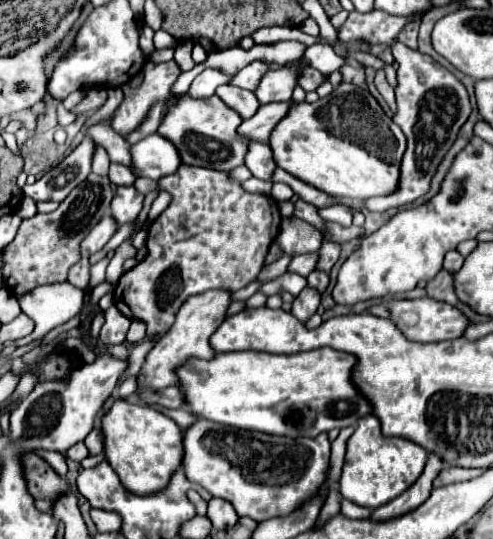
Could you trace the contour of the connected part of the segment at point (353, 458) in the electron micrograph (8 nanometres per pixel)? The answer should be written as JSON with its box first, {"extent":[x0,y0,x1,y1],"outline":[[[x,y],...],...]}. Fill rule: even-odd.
{"extent":[338,414,428,510],"outline":[[[370,414],[358,420],[358,426],[348,440],[344,470],[338,486],[346,500],[374,510],[398,498],[406,488],[410,488],[422,474],[426,460],[428,454],[418,444],[412,444],[410,440],[386,438],[380,432],[380,420]]]}

